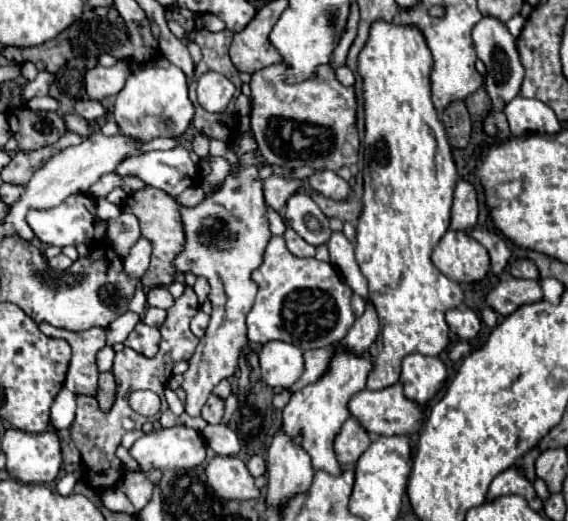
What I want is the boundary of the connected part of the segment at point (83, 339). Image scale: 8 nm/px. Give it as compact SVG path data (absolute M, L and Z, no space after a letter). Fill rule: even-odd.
M40 323L40 331L48 337L64 339L72 347L72 359L68 365L64 387L70 389L72 393L96 395L96 387L98 387L96 355L106 345L106 331L100 327L92 327L74 333L74 331L52 327L48 323Z

